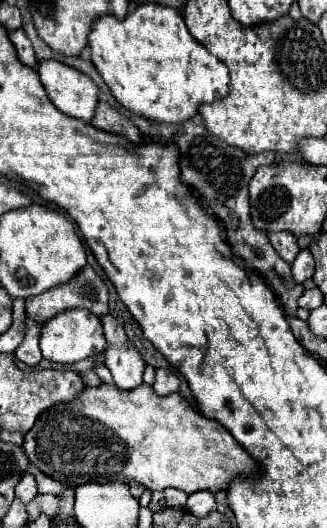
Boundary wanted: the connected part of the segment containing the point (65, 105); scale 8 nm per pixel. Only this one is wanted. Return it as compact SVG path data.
M40 61L38 75L50 101L62 113L86 123L92 121L98 107L98 87L90 77L58 61Z

